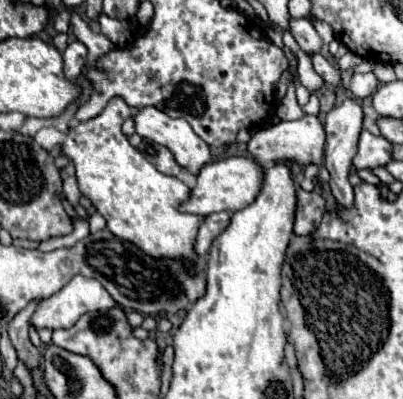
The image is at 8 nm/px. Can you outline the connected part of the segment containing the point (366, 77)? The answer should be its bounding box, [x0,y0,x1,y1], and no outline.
[350,73,378,99]

